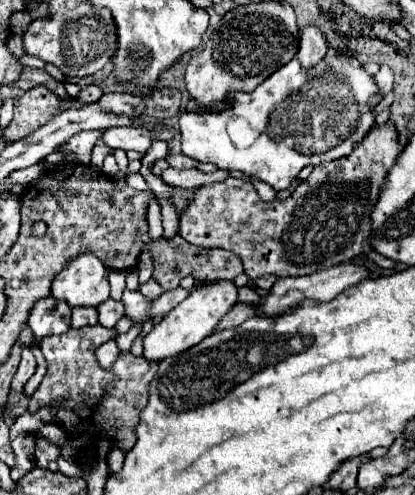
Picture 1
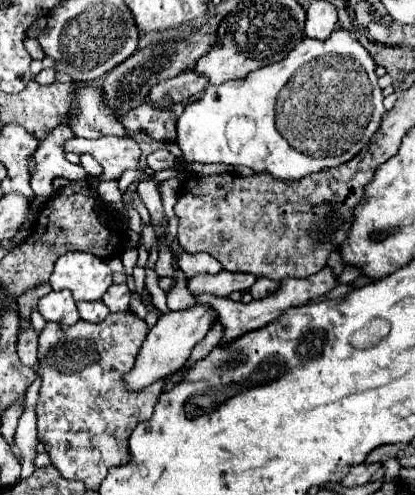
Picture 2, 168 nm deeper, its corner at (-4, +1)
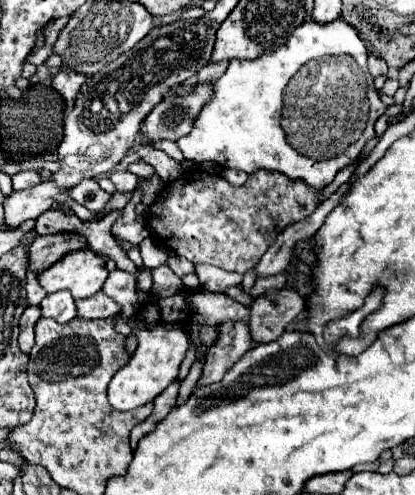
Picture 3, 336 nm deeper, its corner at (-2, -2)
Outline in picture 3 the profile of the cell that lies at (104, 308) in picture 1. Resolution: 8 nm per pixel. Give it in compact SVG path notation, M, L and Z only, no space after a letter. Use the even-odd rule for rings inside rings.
M114 270L108 274L106 284L102 286L102 292L114 298L122 306L122 314L126 318L132 318L136 314L138 298L136 298L136 276L124 270Z

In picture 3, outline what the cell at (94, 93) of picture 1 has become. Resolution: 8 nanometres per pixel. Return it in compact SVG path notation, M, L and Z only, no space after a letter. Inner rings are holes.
M28 170L28 172L18 172L16 176L12 176L12 188L14 190L24 190L30 186L36 186L40 182L40 174L36 170Z

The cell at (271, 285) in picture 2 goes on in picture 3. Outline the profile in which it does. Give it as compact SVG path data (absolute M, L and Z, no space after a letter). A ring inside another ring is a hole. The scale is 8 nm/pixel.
M296 290L268 292L254 300L250 306L248 328L252 332L252 342L274 342L284 328L304 310L306 302Z

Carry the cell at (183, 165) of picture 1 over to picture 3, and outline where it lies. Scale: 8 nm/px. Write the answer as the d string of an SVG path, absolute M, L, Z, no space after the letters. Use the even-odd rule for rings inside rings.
M138 160L138 162L134 162L134 164L128 166L128 172L136 174L138 178L148 178L148 176L154 174L154 168L150 168L150 164L146 164L144 160Z

